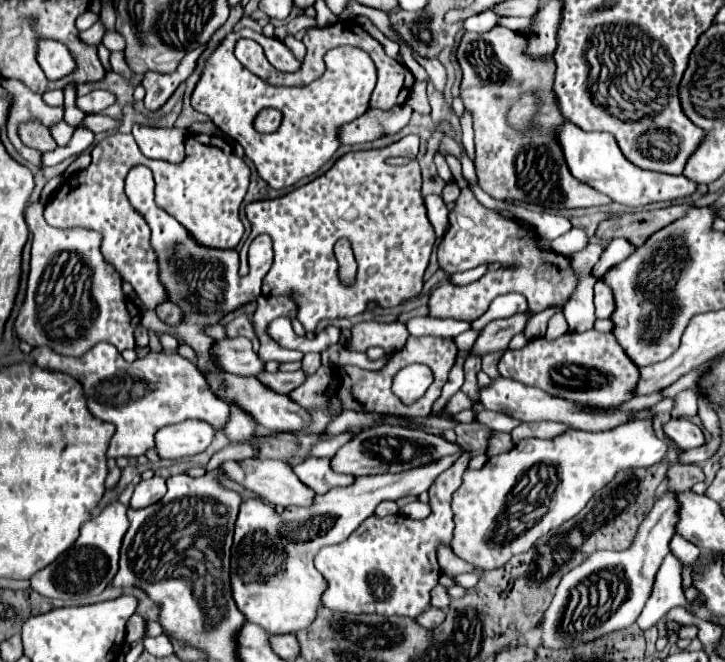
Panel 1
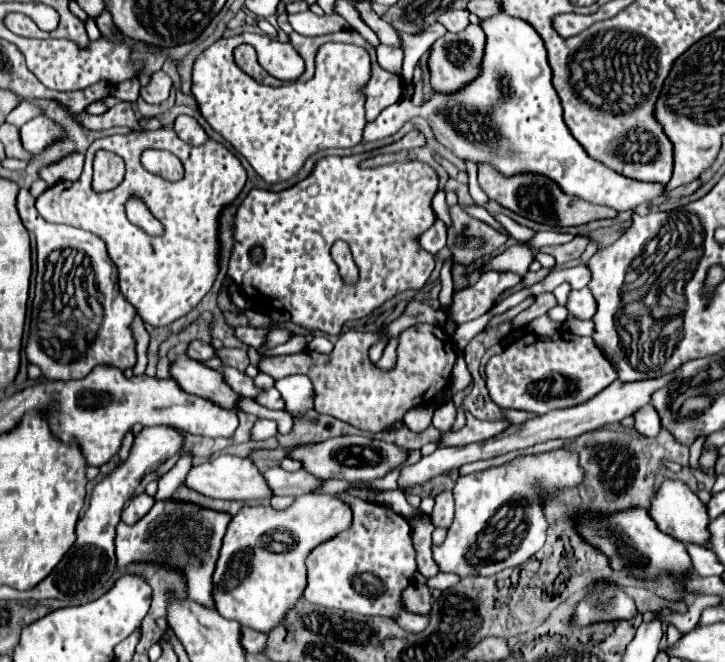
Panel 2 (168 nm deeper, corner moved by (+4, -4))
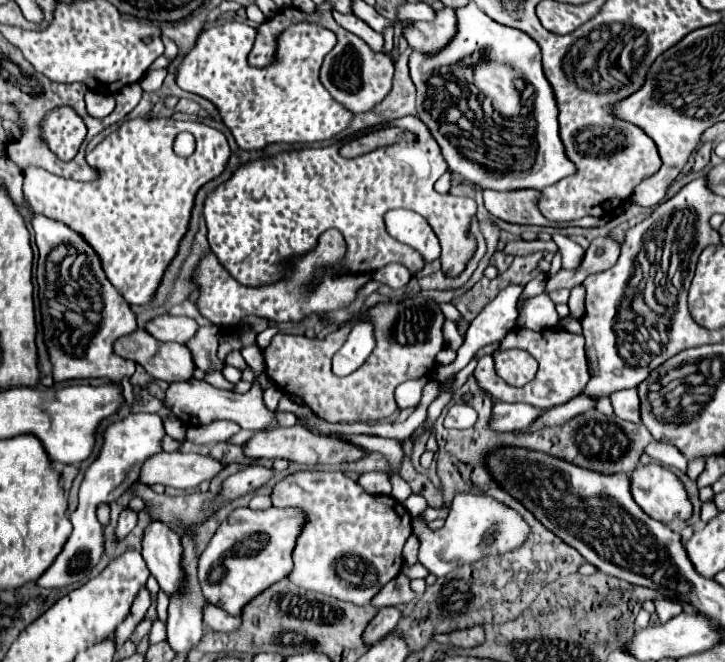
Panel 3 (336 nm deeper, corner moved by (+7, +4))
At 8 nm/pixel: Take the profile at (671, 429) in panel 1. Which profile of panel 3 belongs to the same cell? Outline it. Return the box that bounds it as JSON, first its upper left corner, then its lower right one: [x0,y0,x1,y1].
[611,389,641,423]

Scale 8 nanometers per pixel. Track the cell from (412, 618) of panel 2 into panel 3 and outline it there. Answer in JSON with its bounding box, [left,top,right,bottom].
[363,607,401,643]

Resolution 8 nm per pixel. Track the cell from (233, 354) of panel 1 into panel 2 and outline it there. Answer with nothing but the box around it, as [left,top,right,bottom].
[186,341,216,361]

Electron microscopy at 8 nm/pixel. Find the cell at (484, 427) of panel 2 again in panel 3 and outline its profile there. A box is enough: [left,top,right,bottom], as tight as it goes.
[489,403,541,431]

